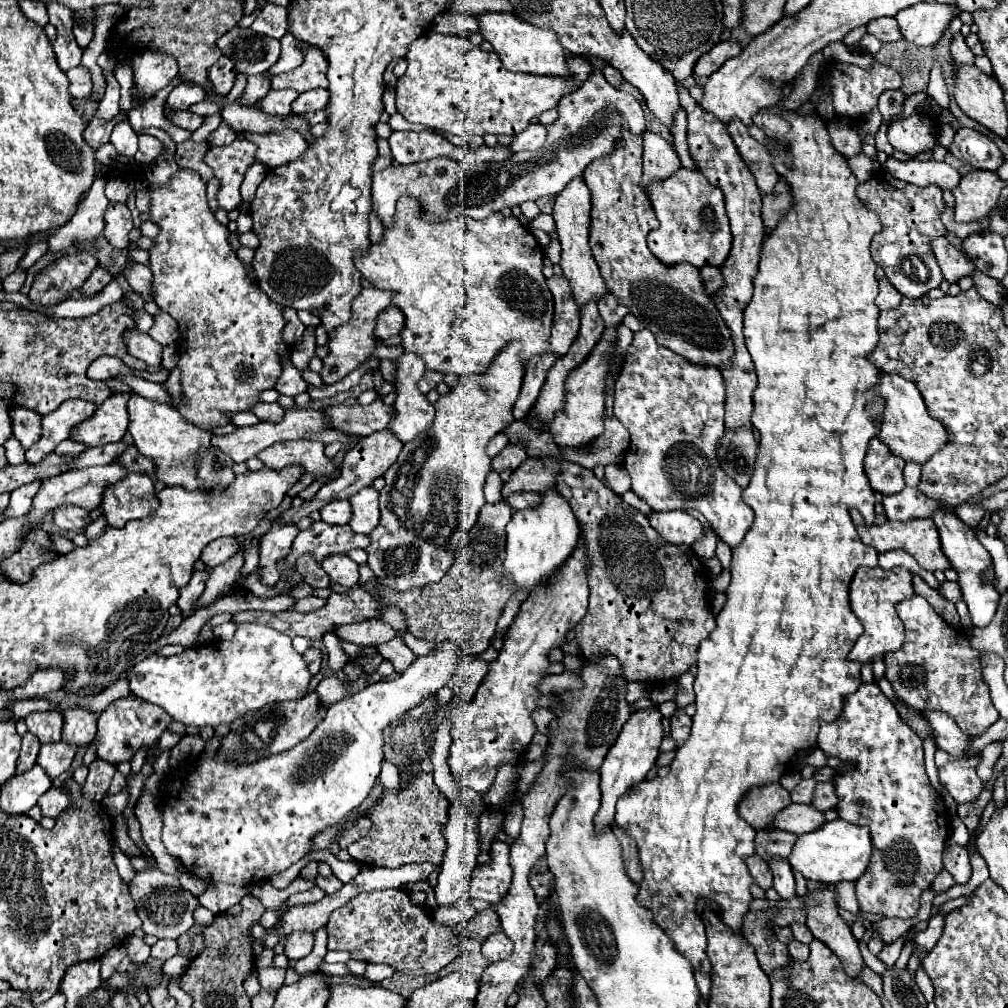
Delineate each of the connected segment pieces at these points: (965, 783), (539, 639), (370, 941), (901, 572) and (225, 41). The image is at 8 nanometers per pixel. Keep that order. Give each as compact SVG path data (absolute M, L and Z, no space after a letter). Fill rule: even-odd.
M977 757L971 759L949 759L947 765L939 769L939 779L947 787L949 795L957 803L967 803L973 801L981 789L983 783L975 773L975 767L979 765Z
M579 539L577 549L555 577L555 583L541 587L537 595L531 595L521 603L517 619L505 633L499 657L489 665L489 673L479 685L473 701L453 715L453 743L447 763L451 775L475 789L479 795L485 795L491 789L497 769L503 763L519 763L519 757L537 733L537 725L531 715L539 709L537 701L541 691L537 685L547 677L547 669L551 665L549 649L561 647L567 631L585 617L587 599L587 561L583 541Z
M405 889L361 893L351 899L351 903L331 913L327 923L327 947L349 951L353 959L365 963L389 963L397 971L409 975L437 973L459 955L457 935L465 933L465 925L457 925L455 929L444 927L445 925L435 923L429 914L426 908L417 907L411 901Z
M861 567L855 571L855 577L851 581L849 589L849 599L851 599L851 609L855 617L863 623L865 631L857 639L855 647L849 653L849 661L859 661L861 665L873 663L875 657L885 657L891 651L897 651L903 645L903 623L895 611L895 605L901 603L903 599L909 599L913 591L913 581L911 573L903 567L897 569L881 569L881 567Z
M233 27L217 39L217 47L233 59L239 73L257 75L277 63L281 47L277 39L257 35L251 27Z

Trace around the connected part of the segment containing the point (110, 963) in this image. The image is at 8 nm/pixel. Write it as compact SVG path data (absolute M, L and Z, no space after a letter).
M117 945L115 949L111 949L109 953L105 953L105 955L101 957L101 979L103 979L103 981L109 979L109 977L115 973L117 965L121 963L121 959L123 959L125 955L127 955L125 947L123 947L123 945Z

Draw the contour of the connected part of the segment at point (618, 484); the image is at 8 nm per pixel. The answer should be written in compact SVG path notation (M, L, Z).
M607 465L605 467L605 481L607 481L609 489L617 495L623 495L625 491L631 489L631 479L629 479L623 465Z

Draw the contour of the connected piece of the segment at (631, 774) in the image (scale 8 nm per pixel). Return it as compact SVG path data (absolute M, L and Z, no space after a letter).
M657 707L655 709L635 711L631 715L631 719L623 725L619 739L609 749L609 753L607 753L601 769L599 769L603 799L601 799L601 809L595 815L595 829L597 829L597 833L603 833L605 829L613 827L617 799L647 777L649 769L655 765L655 761L659 757L661 741L663 741L663 729L661 729L661 713L659 713Z

